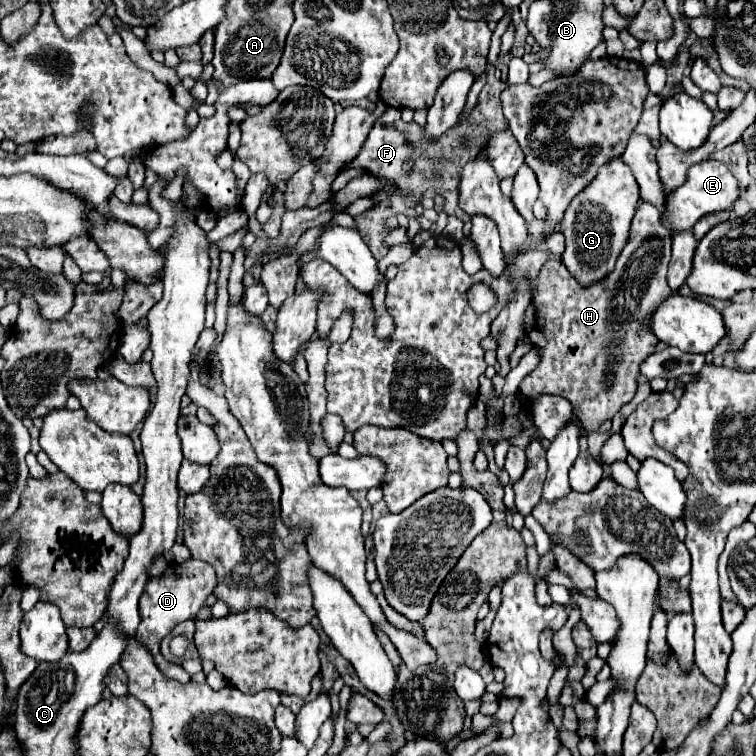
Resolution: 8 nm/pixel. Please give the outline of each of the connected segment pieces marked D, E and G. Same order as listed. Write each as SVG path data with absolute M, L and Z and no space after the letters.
M189 558L181 564L169 564L169 568L163 572L163 576L159 578L149 578L149 582L145 584L145 590L139 598L139 614L141 614L141 624L137 626L135 638L147 646L147 650L151 652L155 664L159 666L159 670L169 676L171 680L177 680L181 684L187 684L191 680L191 676L173 662L167 662L161 652L159 652L159 644L163 640L163 636L167 636L179 622L191 620L197 616L197 612L201 610L203 602L207 600L207 596L213 592L215 586L215 574L213 568L201 560Z
M703 160L691 166L687 182L669 194L667 212L661 218L661 222L669 230L691 230L699 218L721 210L731 210L737 198L739 198L739 182L731 174L731 170L717 160Z
M621 158L601 166L593 182L573 198L565 210L561 232L565 234L565 252L561 262L581 286L591 286L613 272L615 260L629 238L629 226L639 202L639 186Z

